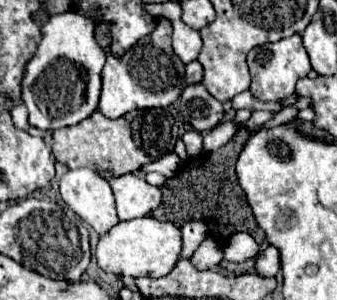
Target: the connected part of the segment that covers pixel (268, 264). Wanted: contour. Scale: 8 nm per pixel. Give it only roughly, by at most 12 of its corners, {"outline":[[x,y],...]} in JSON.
{"outline":[[267,246],[255,258],[255,274],[273,278],[281,268],[279,252]]}

